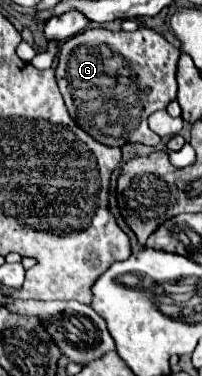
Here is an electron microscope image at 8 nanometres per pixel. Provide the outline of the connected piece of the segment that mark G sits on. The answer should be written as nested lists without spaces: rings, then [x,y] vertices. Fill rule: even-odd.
[[[140,26],[134,32],[86,30],[62,42],[56,66],[56,82],[74,122],[100,144],[120,148],[128,142],[142,142],[148,146],[156,146],[160,142],[160,136],[150,130],[148,116],[156,110],[164,110],[176,98],[178,60],[180,50],[168,44],[164,36],[146,26]],[[144,86],[150,86],[152,92],[144,94]]]

